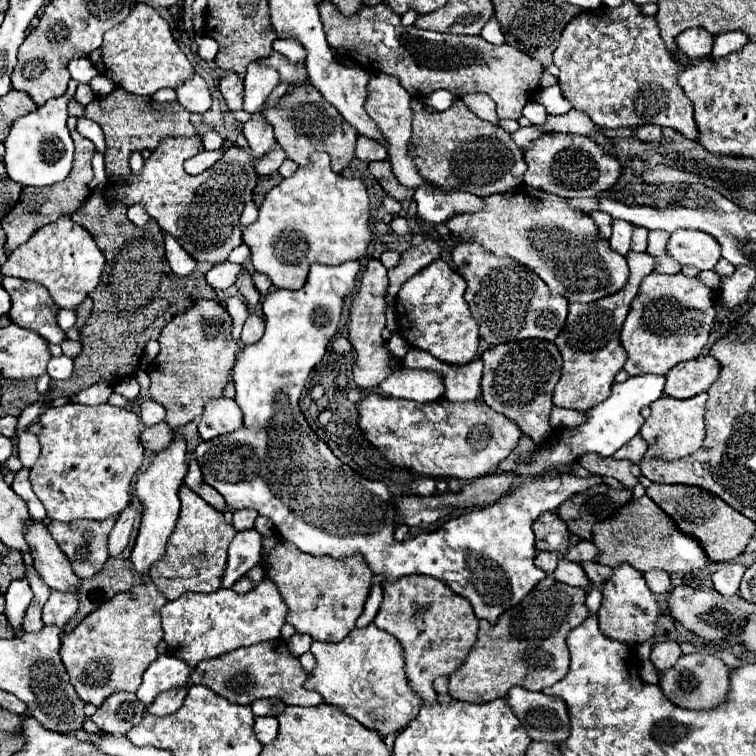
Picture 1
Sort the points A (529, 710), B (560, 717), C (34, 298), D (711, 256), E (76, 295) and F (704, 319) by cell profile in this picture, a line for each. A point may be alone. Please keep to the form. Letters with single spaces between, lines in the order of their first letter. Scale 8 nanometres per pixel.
A B
C
D
E
F

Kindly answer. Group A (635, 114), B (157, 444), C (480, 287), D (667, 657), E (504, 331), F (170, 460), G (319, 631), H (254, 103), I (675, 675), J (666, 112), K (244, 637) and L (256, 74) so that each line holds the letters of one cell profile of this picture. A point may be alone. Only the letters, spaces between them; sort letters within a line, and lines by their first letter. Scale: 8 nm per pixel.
A J
B
C E
D
F
G
H L
I
K

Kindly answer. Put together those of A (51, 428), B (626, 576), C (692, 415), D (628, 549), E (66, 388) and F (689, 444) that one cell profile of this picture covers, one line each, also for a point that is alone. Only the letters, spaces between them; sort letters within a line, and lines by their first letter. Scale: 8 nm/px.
A
B
C F
D
E

